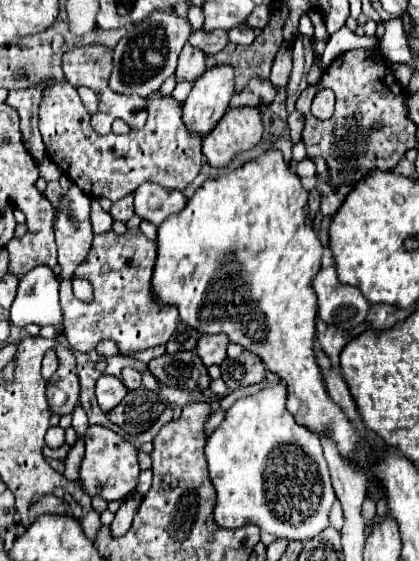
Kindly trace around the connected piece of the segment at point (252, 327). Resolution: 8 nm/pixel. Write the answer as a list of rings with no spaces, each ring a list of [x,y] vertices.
[[[269,149],[231,173],[207,179],[179,215],[167,217],[159,225],[153,289],[159,301],[177,305],[181,321],[193,325],[199,333],[225,333],[231,343],[239,343],[259,355],[267,369],[277,373],[287,385],[287,409],[295,419],[317,435],[331,435],[343,457],[353,457],[357,445],[365,445],[365,441],[355,433],[339,405],[327,397],[313,355],[317,315],[313,277],[321,269],[323,247],[313,231],[307,199],[309,191],[301,185],[291,165],[285,163],[279,149]]]

